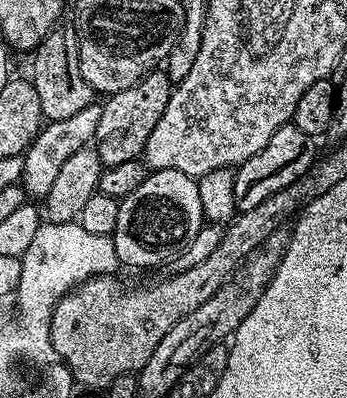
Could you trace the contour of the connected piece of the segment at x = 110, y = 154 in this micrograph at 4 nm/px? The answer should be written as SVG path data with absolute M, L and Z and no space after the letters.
M156 69L137 81L137 85L129 85L129 89L121 89L121 93L106 96L102 104L101 125L97 125L94 137L104 168L142 156L149 133L153 133L157 121L161 121L161 113L165 113L165 105L169 105L172 90L173 84L166 70Z

